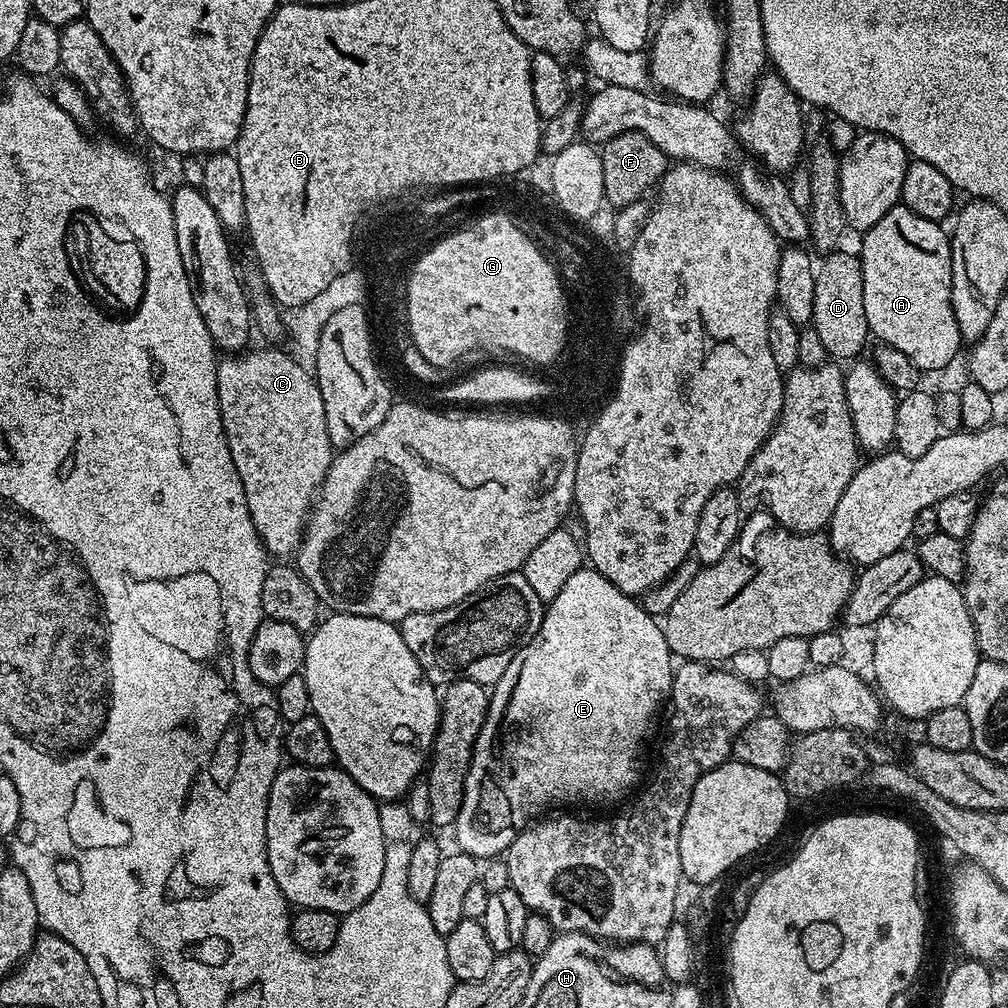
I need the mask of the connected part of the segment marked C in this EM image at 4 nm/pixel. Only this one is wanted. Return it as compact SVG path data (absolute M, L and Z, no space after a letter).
M266 346L257 352L245 351L243 354L228 354L216 366L216 381L218 382L218 406L222 414L222 430L226 434L226 446L230 446L230 458L234 458L234 470L238 470L238 478L242 478L242 490L246 494L246 506L250 518L254 522L256 532L264 544L264 549L276 558L288 558L300 547L300 540L304 536L304 525L309 511L314 503L314 497L320 490L320 483L332 465L334 449L330 442L330 434L326 430L326 406L322 406L322 394L316 385L316 377L307 368L291 356L287 351L279 352L276 346Z

